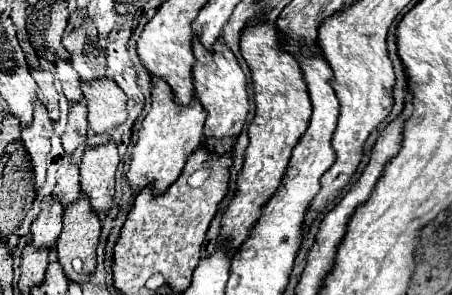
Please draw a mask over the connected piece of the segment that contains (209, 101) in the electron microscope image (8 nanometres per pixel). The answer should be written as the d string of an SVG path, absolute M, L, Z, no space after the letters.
M200 38L192 40L194 46L194 56L196 56L196 64L194 64L194 92L196 98L200 98L202 106L208 110L208 118L204 124L204 142L210 150L224 154L232 148L236 136L240 134L246 116L248 116L248 92L246 92L246 74L242 72L240 62L236 60L234 52L226 46L224 40L216 40L212 50L204 50Z

